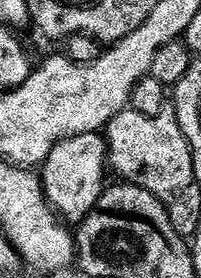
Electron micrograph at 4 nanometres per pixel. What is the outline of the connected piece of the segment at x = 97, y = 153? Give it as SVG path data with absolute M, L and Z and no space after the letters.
M100 132L75 133L58 141L51 155L43 163L45 198L66 222L80 223L98 208L102 193L107 188L106 138Z

